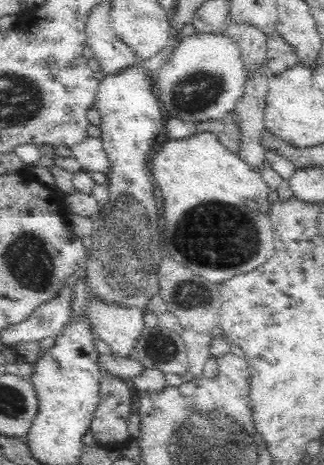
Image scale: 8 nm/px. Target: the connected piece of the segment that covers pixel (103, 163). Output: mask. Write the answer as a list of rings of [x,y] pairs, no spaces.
[[[88,137],[73,146],[71,150],[82,169],[88,172],[102,172],[102,174],[110,172],[110,161],[102,137]]]

